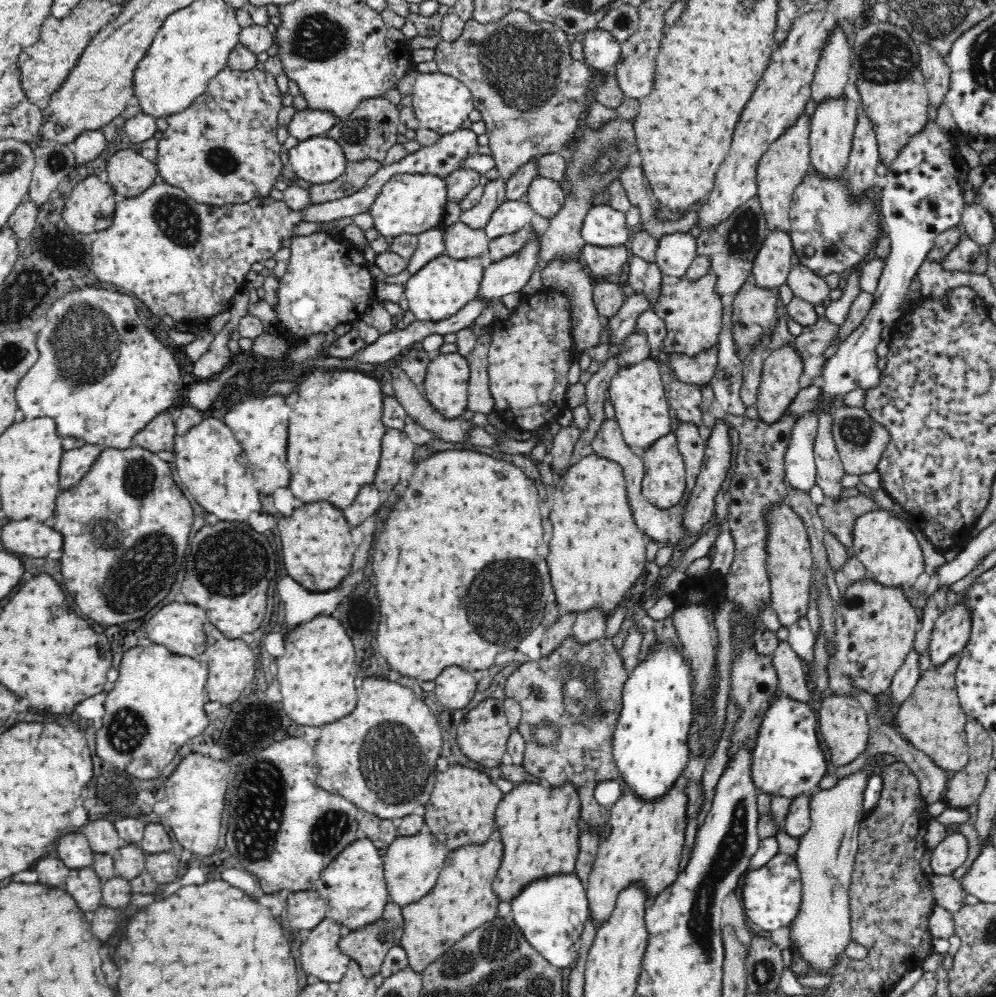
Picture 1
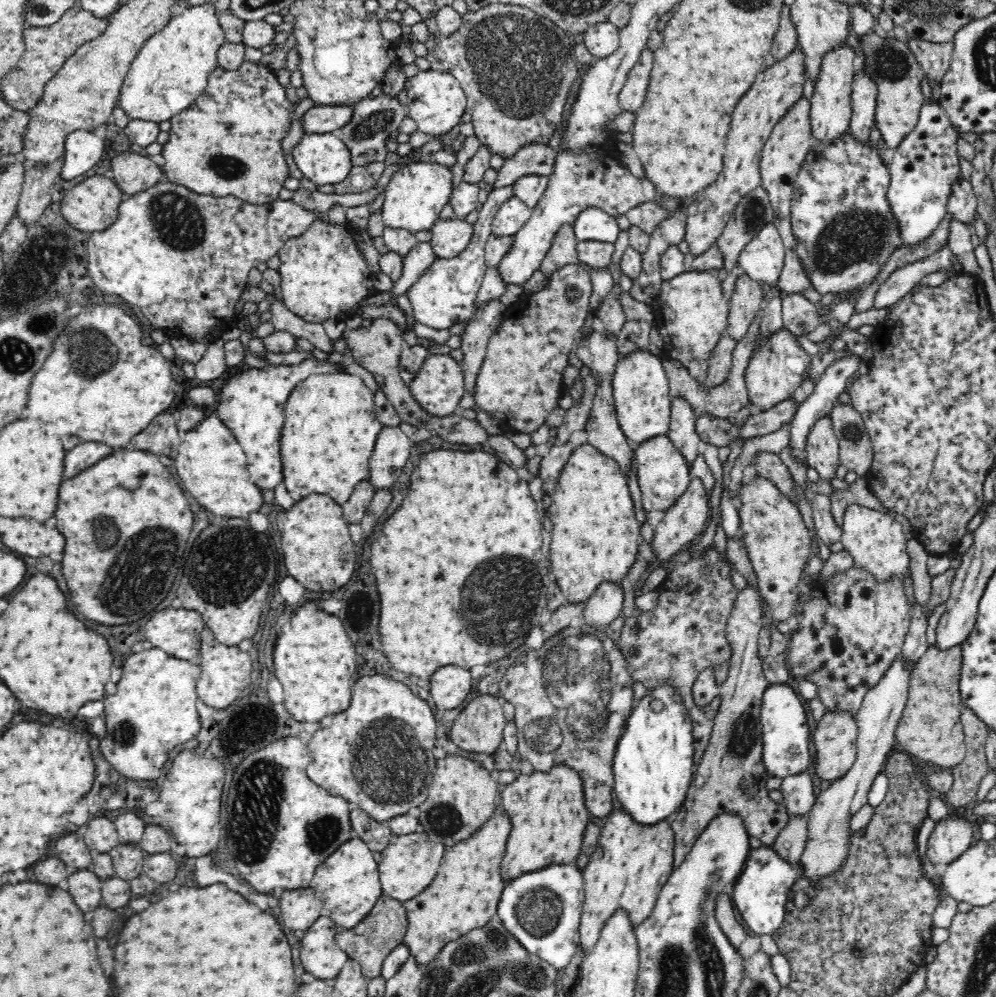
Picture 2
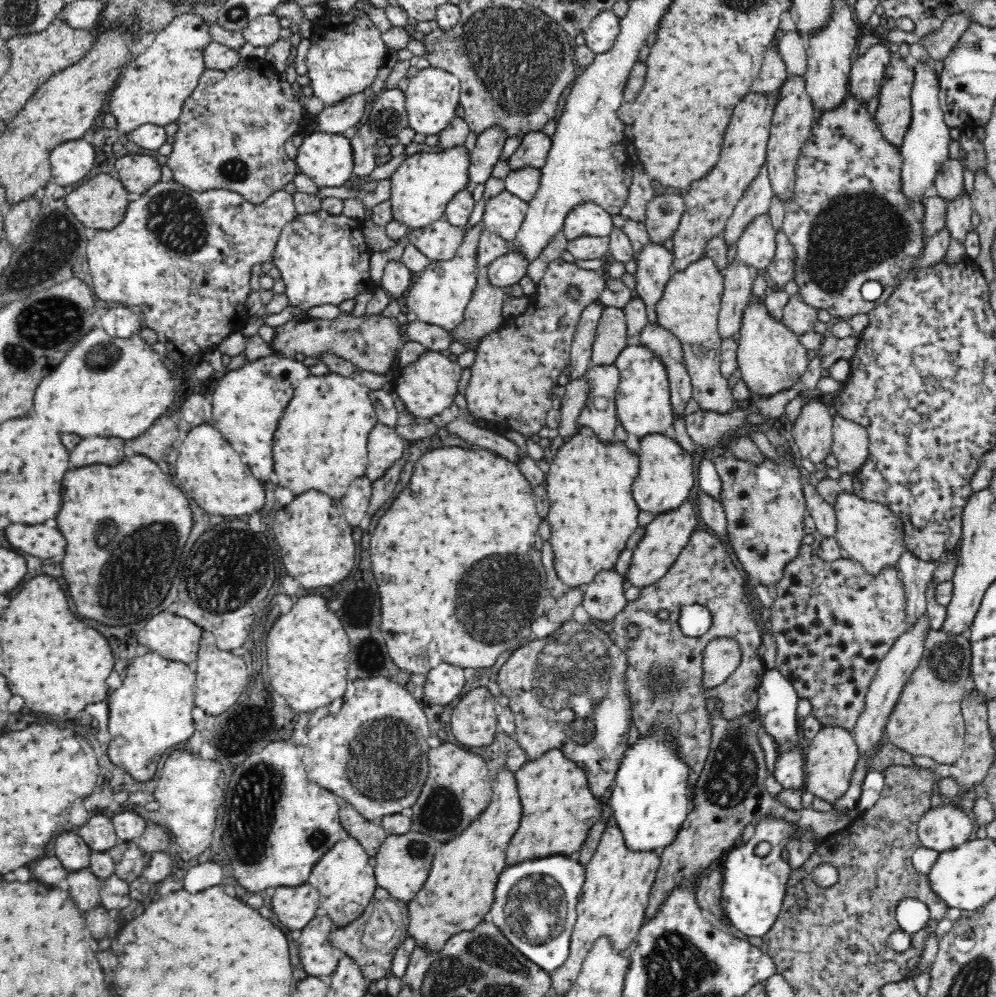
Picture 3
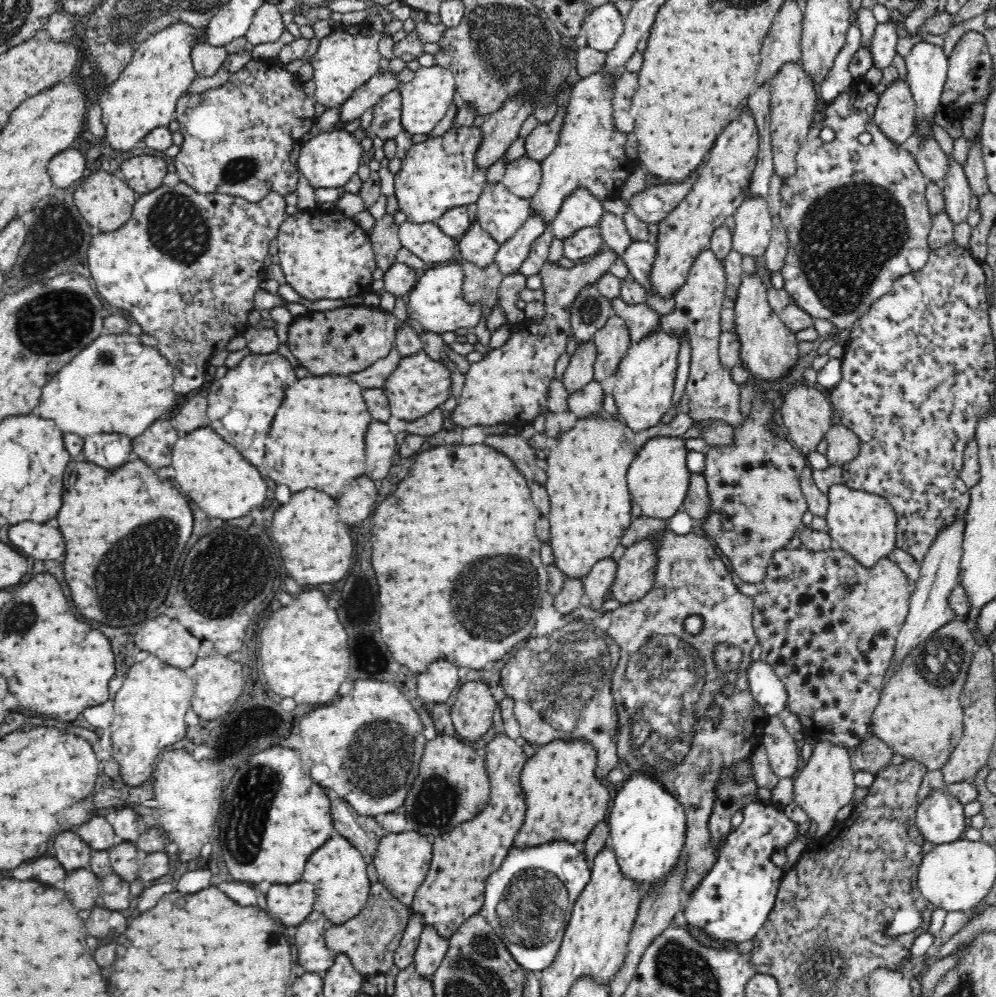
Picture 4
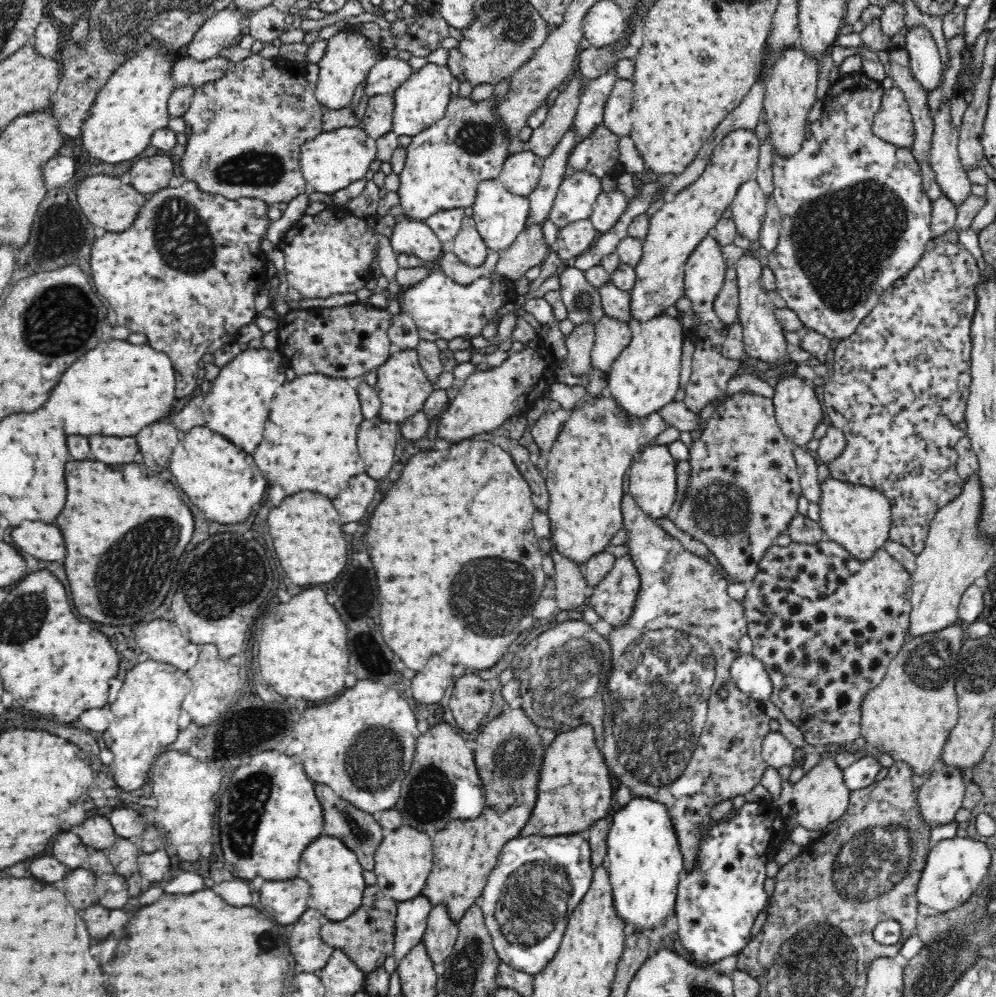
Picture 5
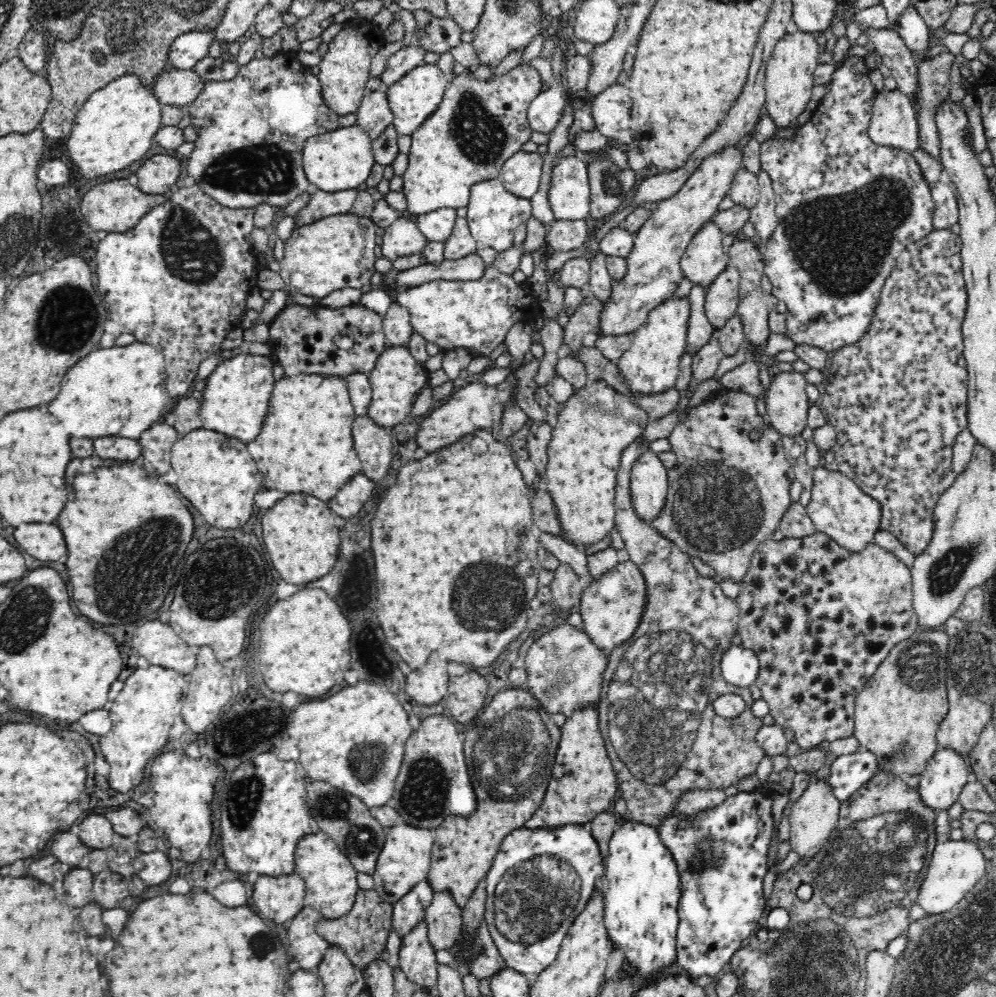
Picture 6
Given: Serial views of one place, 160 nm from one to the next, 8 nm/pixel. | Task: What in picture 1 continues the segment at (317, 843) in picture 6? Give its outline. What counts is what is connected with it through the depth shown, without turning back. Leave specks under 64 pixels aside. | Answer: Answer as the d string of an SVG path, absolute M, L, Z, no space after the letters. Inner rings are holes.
M366 837L351 842L330 862L316 884L316 890L322 894L324 900L328 900L330 906L326 916L351 931L378 920L389 901L384 865L378 849Z

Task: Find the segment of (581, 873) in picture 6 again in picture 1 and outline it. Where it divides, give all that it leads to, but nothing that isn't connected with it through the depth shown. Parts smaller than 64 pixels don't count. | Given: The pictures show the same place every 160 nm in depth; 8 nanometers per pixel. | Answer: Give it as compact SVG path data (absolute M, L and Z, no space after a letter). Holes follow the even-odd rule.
M558 872L527 883L512 900L510 918L532 947L559 969L568 968L586 949L581 936L589 919L588 897L585 885L572 872Z

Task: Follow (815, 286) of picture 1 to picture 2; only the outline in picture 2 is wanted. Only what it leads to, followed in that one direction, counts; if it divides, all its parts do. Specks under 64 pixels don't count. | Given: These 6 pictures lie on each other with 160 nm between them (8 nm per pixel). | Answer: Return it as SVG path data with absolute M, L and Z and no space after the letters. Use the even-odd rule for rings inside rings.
M785 249L782 272L773 287L782 294L799 293L804 288L810 288L810 279L795 249Z

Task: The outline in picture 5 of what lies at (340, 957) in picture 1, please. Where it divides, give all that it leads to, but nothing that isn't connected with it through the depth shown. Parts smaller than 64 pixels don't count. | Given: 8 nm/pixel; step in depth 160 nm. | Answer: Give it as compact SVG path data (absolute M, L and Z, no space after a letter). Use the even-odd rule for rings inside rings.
M310 908L294 923L288 946L304 972L314 973L324 968L335 949L326 944L319 933L320 928L327 921L328 919L321 912Z

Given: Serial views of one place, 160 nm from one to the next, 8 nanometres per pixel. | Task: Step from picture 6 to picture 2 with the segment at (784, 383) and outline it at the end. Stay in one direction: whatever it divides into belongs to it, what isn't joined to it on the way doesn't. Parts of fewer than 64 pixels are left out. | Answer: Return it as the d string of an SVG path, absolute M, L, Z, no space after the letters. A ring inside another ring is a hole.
M829 416L818 418L810 428L808 436L806 436L807 466L815 468L818 471L820 481L824 484L828 483L828 479L834 478L836 466L839 464L839 442L833 431L832 421Z

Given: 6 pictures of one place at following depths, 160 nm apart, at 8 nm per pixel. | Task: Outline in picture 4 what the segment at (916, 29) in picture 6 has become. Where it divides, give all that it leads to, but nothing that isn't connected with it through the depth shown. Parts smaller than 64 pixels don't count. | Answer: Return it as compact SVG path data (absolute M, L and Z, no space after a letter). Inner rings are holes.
M916 41L905 60L908 69L909 90L912 92L916 104L917 130L921 134L932 134L934 114L936 108L939 107L947 80L948 58L940 46L934 46L926 41Z

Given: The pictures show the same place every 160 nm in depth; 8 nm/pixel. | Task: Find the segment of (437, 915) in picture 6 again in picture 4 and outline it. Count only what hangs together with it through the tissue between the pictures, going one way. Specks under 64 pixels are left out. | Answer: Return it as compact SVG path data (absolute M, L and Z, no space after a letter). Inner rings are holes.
M426 924L415 950L413 963L420 974L431 977L449 949L449 939L439 934L431 924Z

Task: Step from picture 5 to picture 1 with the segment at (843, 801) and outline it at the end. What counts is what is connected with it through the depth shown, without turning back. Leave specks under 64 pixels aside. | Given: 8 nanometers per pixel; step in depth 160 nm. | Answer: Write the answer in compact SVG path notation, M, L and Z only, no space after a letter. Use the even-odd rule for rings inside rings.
M828 695L819 709L819 737L830 752L830 763L836 768L854 762L868 746L870 736L867 712L854 697Z

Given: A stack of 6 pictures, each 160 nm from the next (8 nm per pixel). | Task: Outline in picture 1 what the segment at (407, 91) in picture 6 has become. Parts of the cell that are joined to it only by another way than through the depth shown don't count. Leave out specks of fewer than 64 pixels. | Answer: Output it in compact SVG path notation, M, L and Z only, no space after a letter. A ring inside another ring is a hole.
M438 72L416 74L411 96L412 109L420 127L441 135L458 131L462 123L468 120L469 114L475 110L471 91L460 80Z

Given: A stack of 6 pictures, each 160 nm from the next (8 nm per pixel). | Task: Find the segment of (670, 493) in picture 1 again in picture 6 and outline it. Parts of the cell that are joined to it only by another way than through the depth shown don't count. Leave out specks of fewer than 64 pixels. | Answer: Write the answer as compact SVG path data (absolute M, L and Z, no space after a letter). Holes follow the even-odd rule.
M646 451L634 463L630 472L630 499L638 519L654 520L666 502L667 468L654 451Z

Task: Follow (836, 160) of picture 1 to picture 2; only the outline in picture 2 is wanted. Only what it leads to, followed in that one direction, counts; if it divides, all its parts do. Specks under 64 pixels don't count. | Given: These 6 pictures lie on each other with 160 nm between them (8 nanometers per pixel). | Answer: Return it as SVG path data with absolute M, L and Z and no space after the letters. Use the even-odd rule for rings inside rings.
M846 38L846 43L829 50L822 58L822 67L814 81L814 93L809 99L811 104L810 123L813 140L834 140L849 130L852 117L850 98L855 80L854 59L856 50Z

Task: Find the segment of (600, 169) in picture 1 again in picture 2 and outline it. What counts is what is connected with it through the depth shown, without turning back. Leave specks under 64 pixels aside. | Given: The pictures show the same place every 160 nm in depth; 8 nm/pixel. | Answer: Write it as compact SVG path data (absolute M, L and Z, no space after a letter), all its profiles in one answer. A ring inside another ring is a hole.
M572 225L562 226L553 238L550 250L541 262L539 271L550 275L554 270L558 270L566 264L576 264L579 260L576 244L578 244L578 240L576 240Z

